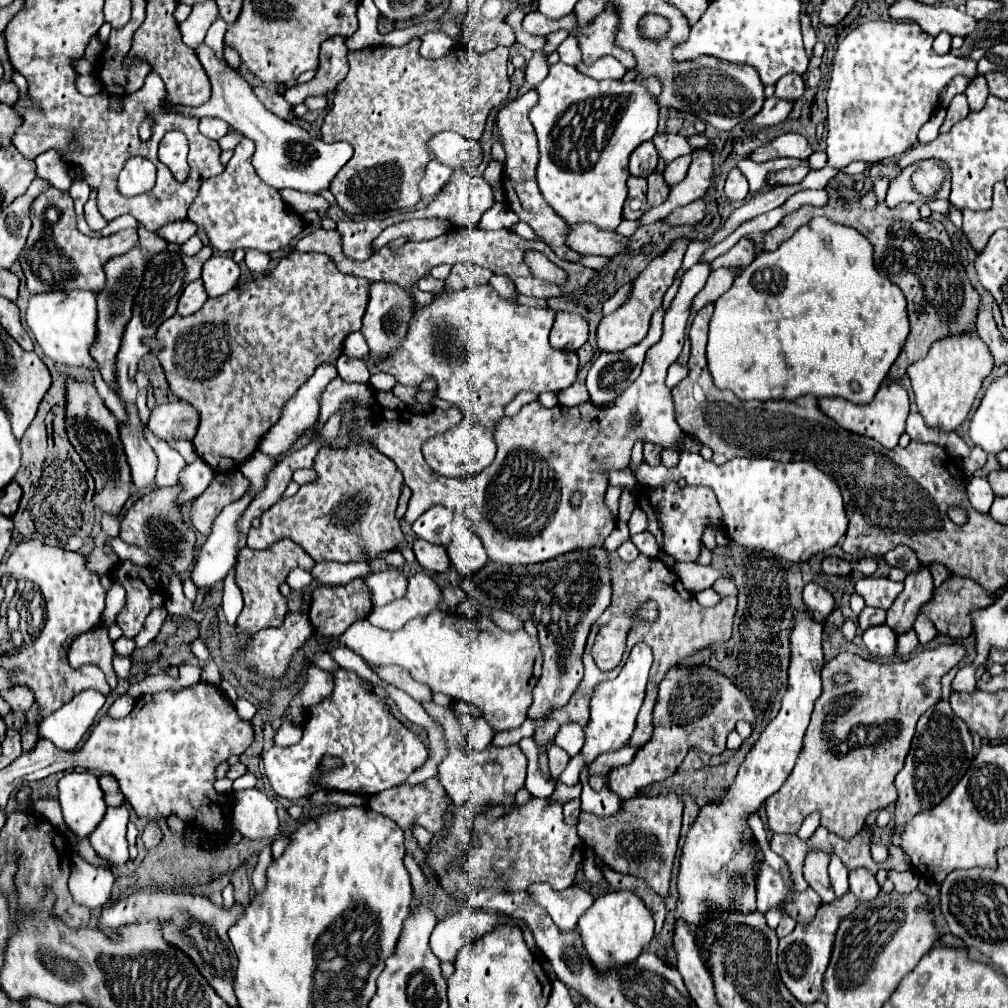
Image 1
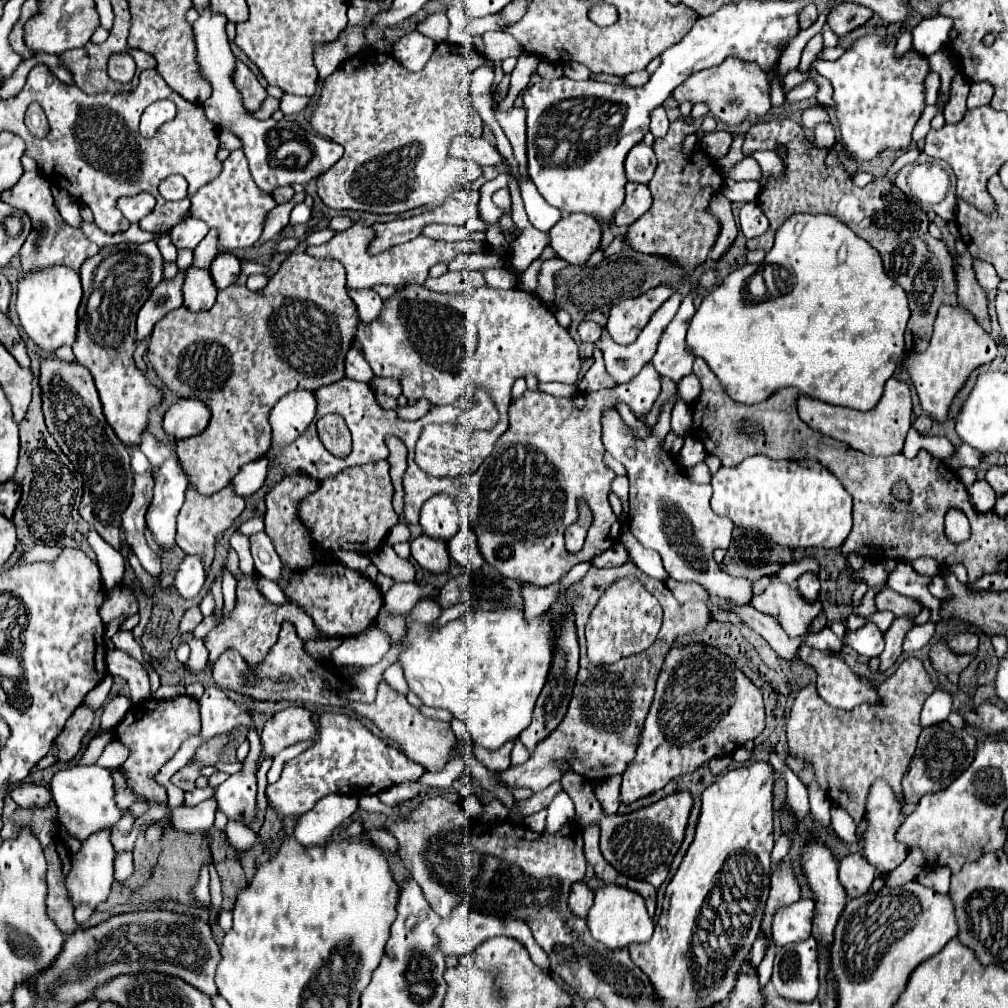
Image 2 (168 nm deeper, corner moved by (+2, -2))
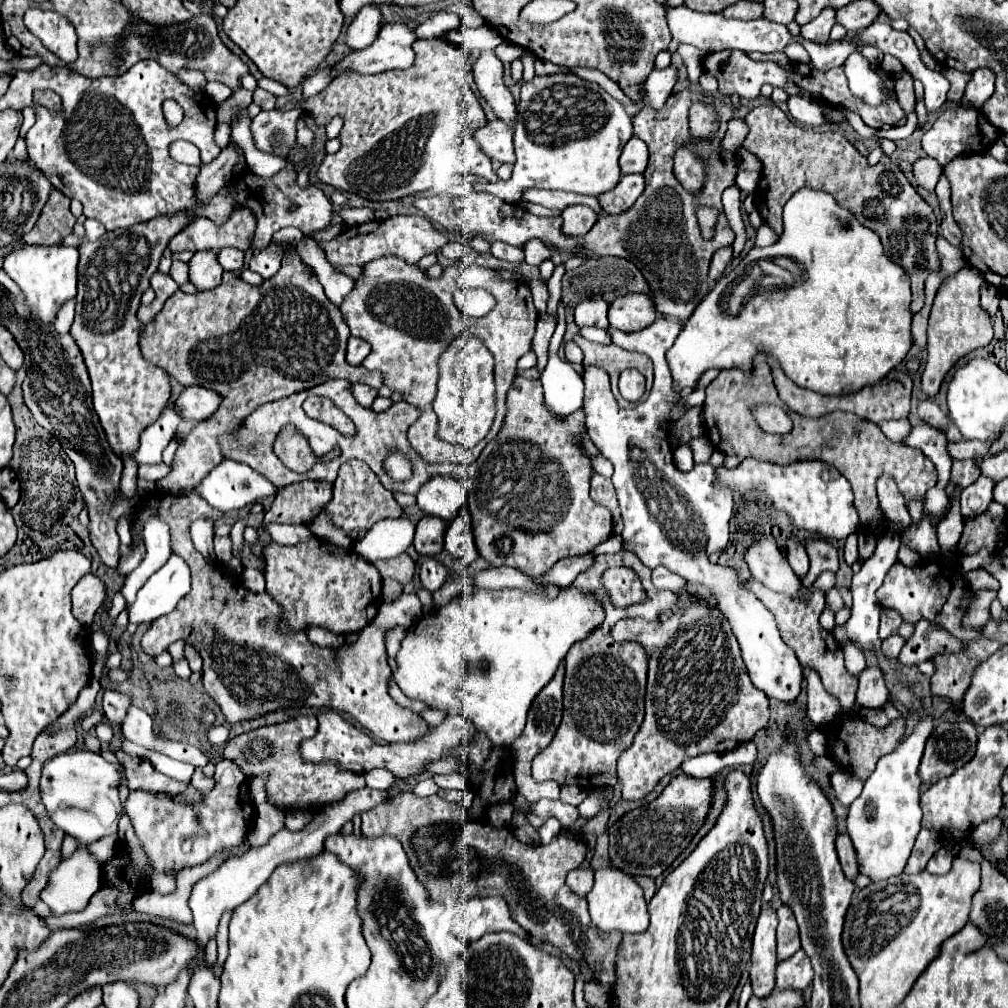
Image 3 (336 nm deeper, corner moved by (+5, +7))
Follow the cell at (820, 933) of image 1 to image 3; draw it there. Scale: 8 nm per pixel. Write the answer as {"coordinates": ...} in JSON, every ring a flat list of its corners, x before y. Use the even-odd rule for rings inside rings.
{"coordinates":[[798,951,794,957,778,963,776,967,776,987,778,989,806,989,812,981,812,967,806,955]]}

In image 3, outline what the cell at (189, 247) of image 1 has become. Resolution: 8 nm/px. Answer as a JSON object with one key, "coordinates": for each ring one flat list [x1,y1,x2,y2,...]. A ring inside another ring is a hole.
{"coordinates":[[174,261,172,263,172,269,170,269,170,277,178,283,178,285,184,285,188,283,188,265,182,263,182,261]]}

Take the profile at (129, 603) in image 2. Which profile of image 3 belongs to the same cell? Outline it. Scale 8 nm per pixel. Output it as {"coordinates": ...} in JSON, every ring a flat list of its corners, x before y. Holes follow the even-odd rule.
{"coordinates":[[88,573,74,589,72,589,72,613,78,619,80,625,90,627,90,621,98,607,102,605,106,593,104,593,104,583]]}

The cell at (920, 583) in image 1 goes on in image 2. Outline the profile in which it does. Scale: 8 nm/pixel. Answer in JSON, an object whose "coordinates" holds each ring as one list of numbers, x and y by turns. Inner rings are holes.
{"coordinates":[[899,616,893,620,893,624,889,626,889,630,885,632,885,650,881,652,881,672,885,668,889,668,903,652,903,640,905,640,905,634,907,630,911,630,915,624,915,618,913,616]]}

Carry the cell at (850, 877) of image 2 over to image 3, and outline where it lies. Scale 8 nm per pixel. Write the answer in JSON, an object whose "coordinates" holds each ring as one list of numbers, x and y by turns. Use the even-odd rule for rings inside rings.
{"coordinates":[[840,833,836,837,836,853,838,853,844,875,852,881,858,875,858,867,854,865,854,847,850,845,850,837,846,833]]}

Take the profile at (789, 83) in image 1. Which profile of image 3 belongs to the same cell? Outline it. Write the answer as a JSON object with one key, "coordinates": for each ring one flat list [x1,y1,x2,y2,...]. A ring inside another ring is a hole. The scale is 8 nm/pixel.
{"coordinates":[[822,9,822,13,814,21,802,25,800,31,810,31,812,39,816,41,824,39,824,43,828,43,834,23,836,23,836,9]]}

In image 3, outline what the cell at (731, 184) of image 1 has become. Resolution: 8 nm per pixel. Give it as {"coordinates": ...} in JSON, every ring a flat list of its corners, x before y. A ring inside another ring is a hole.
{"coordinates":[[738,171,736,183,738,183,740,191,752,193,758,187,758,181,760,181,760,173,758,171]]}

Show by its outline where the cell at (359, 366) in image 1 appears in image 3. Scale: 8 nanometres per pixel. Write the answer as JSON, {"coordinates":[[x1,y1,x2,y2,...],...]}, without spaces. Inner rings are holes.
{"coordinates":[[350,337,348,339,348,349,346,349,346,361,350,365,360,365,366,355,370,353,370,345,366,345,364,339,358,339,358,337]]}

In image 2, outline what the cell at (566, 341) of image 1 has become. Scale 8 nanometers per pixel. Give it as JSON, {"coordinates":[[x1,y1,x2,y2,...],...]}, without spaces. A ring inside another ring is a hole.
{"coordinates":[[581,322,577,332,579,332,581,342,591,342,591,344,595,344,601,336,601,328,595,322]]}

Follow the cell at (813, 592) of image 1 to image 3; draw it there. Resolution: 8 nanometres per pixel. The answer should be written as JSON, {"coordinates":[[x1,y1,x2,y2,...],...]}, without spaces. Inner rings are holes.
{"coordinates":[[790,535,786,539,786,559,798,577,804,577,808,573,810,561,806,555,806,545,804,545,804,541,796,539,794,535]]}

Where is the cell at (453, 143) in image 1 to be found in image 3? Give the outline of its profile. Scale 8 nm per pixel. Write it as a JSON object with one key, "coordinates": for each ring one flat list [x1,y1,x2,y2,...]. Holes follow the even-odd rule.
{"coordinates":[[502,119,490,121,486,127,474,133,474,139,482,145,482,151,490,155,492,161,498,163,514,163,514,145,512,145,514,129]]}

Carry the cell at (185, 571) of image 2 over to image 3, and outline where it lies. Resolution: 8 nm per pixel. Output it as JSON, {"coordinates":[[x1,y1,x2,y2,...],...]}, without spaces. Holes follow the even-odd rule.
{"coordinates":[[172,555,138,591,138,597,128,605,128,623,152,623,168,615,176,603,190,591,190,569,186,561]]}

